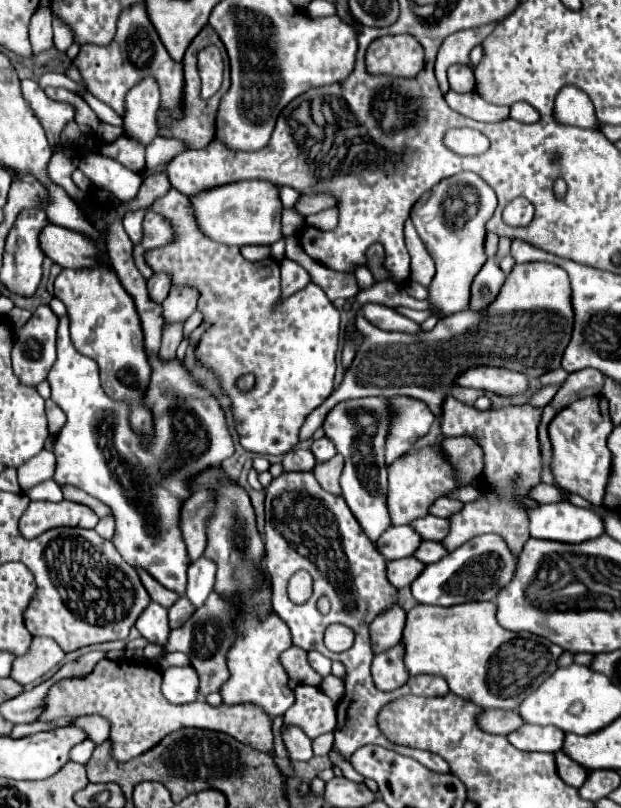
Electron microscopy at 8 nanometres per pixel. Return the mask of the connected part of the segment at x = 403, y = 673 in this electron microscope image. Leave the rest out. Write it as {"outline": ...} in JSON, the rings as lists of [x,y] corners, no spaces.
{"outline":[[[399,642],[399,646],[379,652],[373,658],[371,674],[373,674],[373,682],[379,690],[389,692],[389,690],[395,690],[407,682],[409,672],[405,670],[403,654],[405,654],[405,646],[403,646],[403,642]]]}

